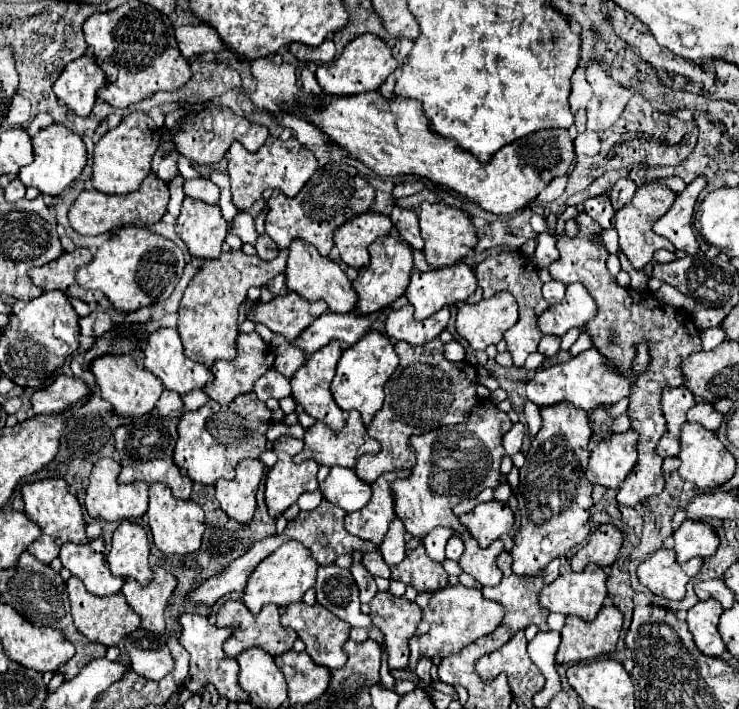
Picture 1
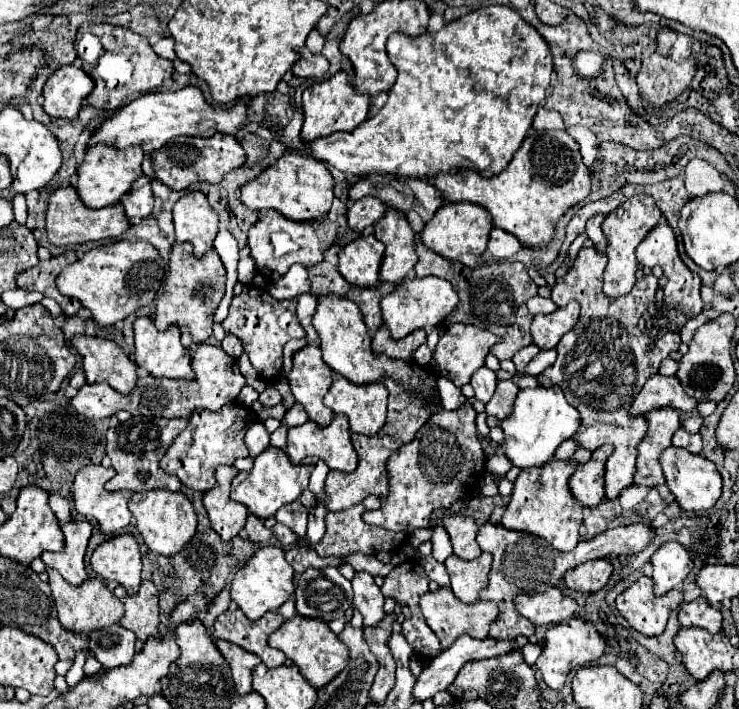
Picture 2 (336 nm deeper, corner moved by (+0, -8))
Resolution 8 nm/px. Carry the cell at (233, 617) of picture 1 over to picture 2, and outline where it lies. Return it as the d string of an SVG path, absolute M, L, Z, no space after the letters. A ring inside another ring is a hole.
M228 608L224 614L220 614L214 622L216 626L216 638L218 640L228 640L256 656L268 666L268 668L278 668L284 664L286 656L284 652L270 648L268 646L268 636L280 628L284 622L282 614L278 612L268 612L264 618L252 622L244 618L244 612L240 608Z

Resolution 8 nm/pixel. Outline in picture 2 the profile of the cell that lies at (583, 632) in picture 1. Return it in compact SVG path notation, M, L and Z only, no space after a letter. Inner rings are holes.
M570 618L570 620L564 620L562 624L556 624L556 626L550 626L546 630L546 636L544 636L544 646L542 646L542 654L540 658L536 660L536 668L542 672L542 680L552 688L552 690L560 690L566 682L566 676L572 668L578 668L578 666L584 666L584 664L590 664L590 662L596 662L602 652L606 648L606 642L604 638L596 632L594 624L590 622L584 622L580 618Z

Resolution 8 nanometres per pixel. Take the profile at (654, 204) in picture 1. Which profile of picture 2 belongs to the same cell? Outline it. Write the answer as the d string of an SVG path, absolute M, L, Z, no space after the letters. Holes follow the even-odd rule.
M636 194L628 200L624 200L616 210L612 210L604 222L602 222L602 230L606 234L606 256L608 256L608 264L606 266L603 286L604 294L608 294L610 298L620 298L626 296L634 287L634 274L638 270L638 262L634 256L636 246L646 238L646 234L660 222L662 212L656 206L654 198L648 194Z

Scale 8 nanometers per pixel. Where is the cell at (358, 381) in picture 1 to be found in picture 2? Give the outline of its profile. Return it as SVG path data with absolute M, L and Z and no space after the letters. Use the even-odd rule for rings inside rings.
M336 378L324 396L324 404L332 412L342 412L348 416L352 432L366 436L374 436L382 430L386 422L386 400L388 390L382 382L352 386L346 378Z

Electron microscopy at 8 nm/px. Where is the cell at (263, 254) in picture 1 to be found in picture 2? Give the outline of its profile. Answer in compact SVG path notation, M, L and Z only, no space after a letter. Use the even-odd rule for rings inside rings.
M227 334L224 337L224 340L221 342L221 347L229 356L232 356L233 358L237 358L240 354L244 353L240 340L232 334Z

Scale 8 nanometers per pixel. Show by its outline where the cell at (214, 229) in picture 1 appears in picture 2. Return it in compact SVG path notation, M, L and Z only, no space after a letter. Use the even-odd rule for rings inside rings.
M188 192L172 208L176 242L190 242L194 256L202 256L212 250L212 242L218 230L218 218L204 194Z

